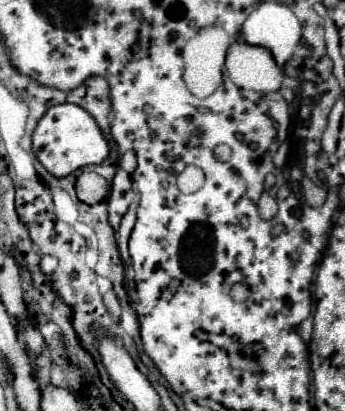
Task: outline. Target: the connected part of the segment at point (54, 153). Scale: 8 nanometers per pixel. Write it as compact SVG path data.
M62 103L50 107L44 117L38 121L34 135L32 135L32 149L38 157L38 161L54 175L54 177L66 177L72 171L84 167L84 165L94 165L102 163L110 149L108 143L96 125L94 117L86 113L80 105L74 103Z

